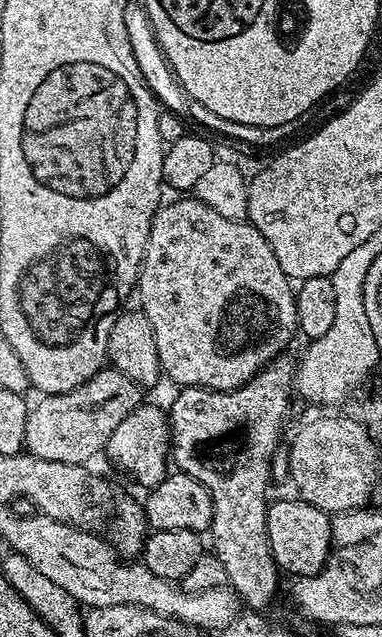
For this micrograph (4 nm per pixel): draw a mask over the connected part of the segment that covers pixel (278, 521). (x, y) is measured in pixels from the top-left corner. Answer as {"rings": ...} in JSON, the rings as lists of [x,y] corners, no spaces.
{"rings":[[[299,497],[280,499],[268,505],[268,540],[277,568],[292,577],[310,577],[324,568],[333,550],[332,521],[327,511]]]}

